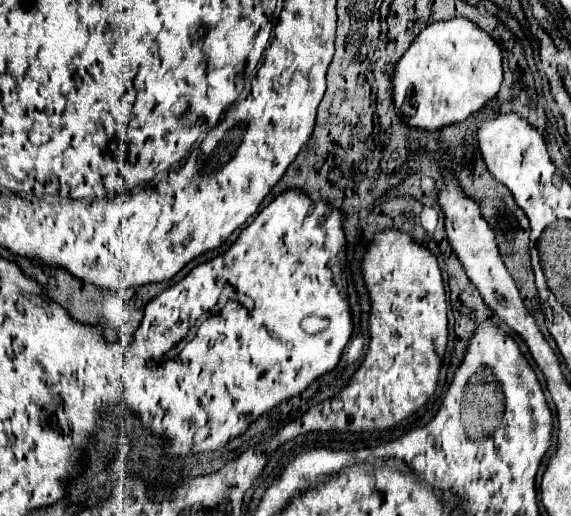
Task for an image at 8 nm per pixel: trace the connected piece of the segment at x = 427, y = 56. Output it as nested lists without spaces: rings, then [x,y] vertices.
[[[452,18],[448,22],[428,24],[412,42],[408,52],[396,64],[394,72],[394,100],[396,106],[404,106],[406,102],[416,110],[404,116],[404,122],[424,130],[438,130],[446,124],[454,124],[458,120],[466,120],[474,112],[478,112],[488,100],[496,98],[502,86],[502,50],[498,42],[480,26],[470,22],[468,18]]]

